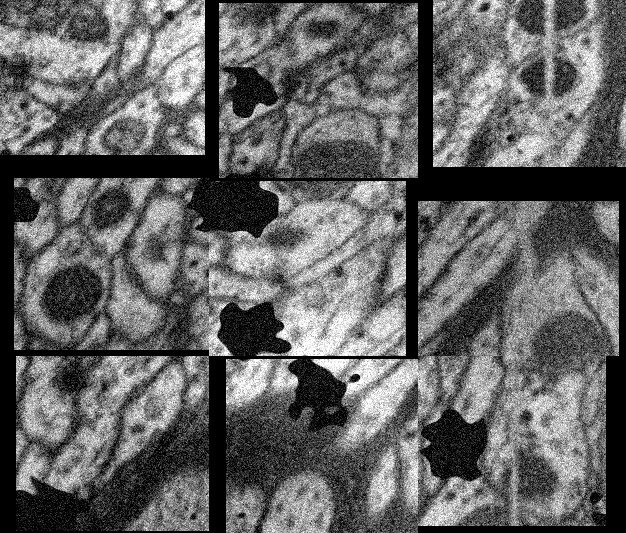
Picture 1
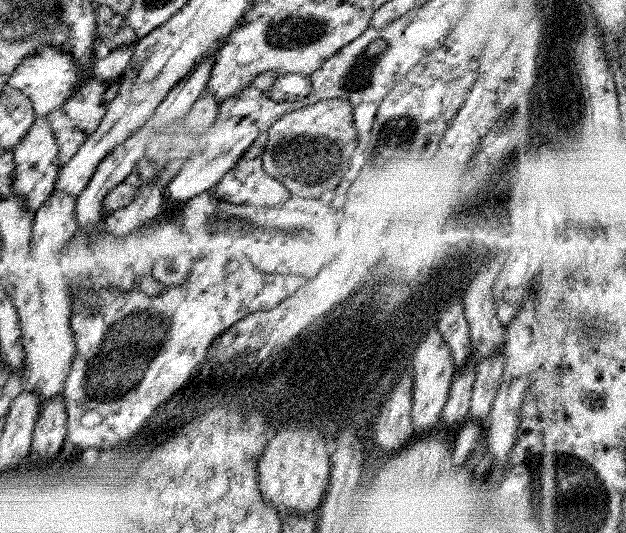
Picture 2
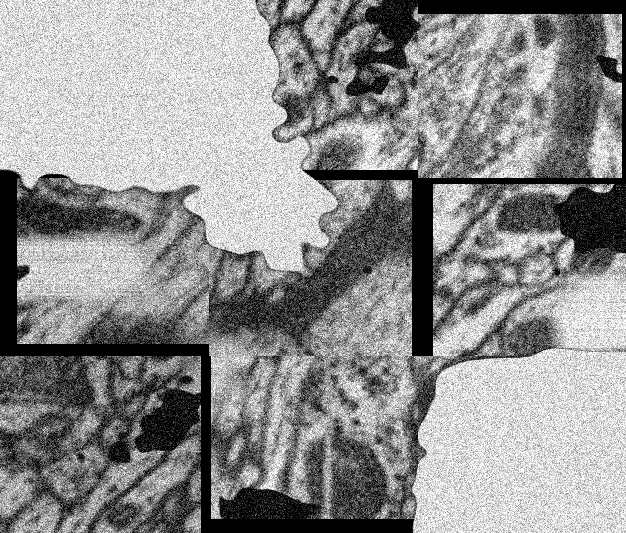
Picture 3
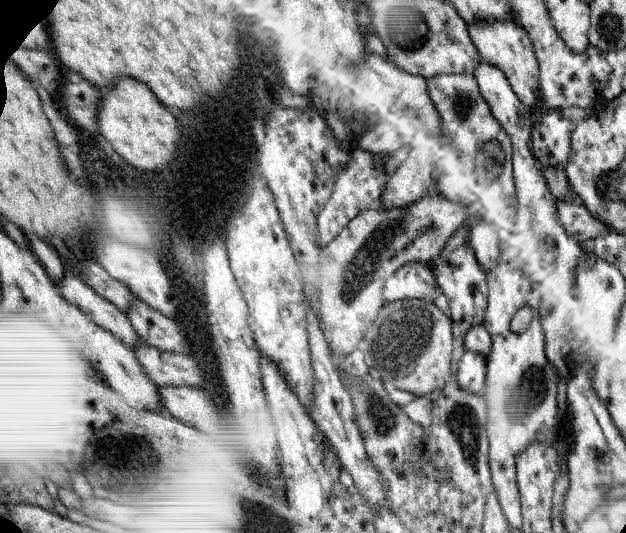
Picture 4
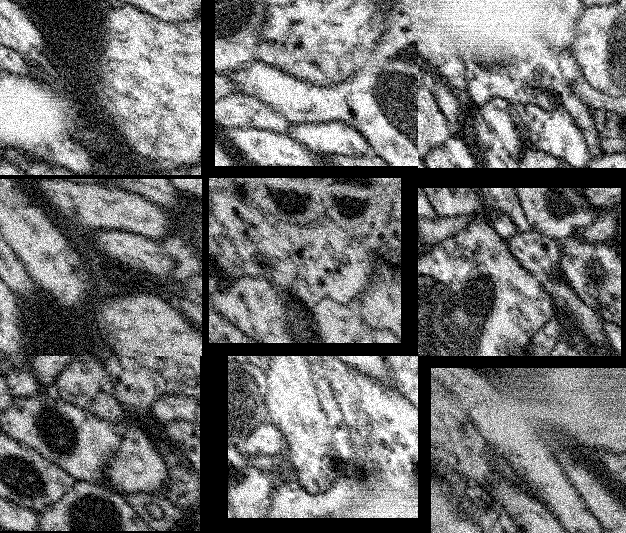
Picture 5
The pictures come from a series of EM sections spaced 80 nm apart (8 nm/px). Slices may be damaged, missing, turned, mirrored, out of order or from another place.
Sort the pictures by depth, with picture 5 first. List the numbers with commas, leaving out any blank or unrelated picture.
5, 1, 4, 3, 2

